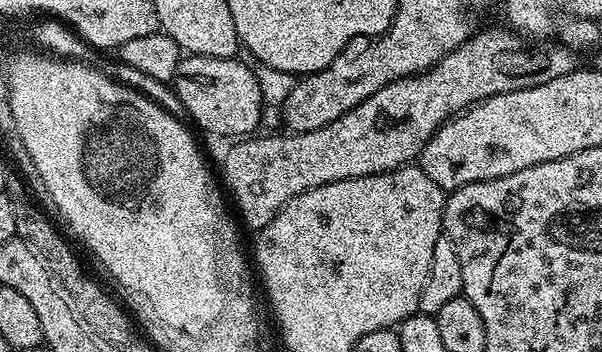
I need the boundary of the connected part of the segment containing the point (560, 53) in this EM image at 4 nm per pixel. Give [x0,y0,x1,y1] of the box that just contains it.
[222,30,576,232]

